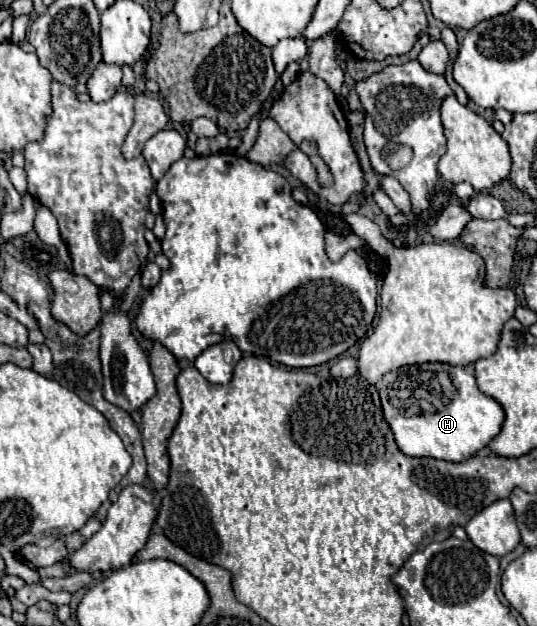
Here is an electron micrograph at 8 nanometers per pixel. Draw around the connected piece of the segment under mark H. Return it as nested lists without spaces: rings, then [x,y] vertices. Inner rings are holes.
[[[414,364],[388,372],[378,382],[384,418],[394,434],[394,440],[406,456],[428,456],[448,462],[462,462],[486,448],[500,432],[504,412],[496,400],[484,396],[472,374],[446,364]],[[442,370],[450,372],[452,390],[442,388],[434,376]]]

